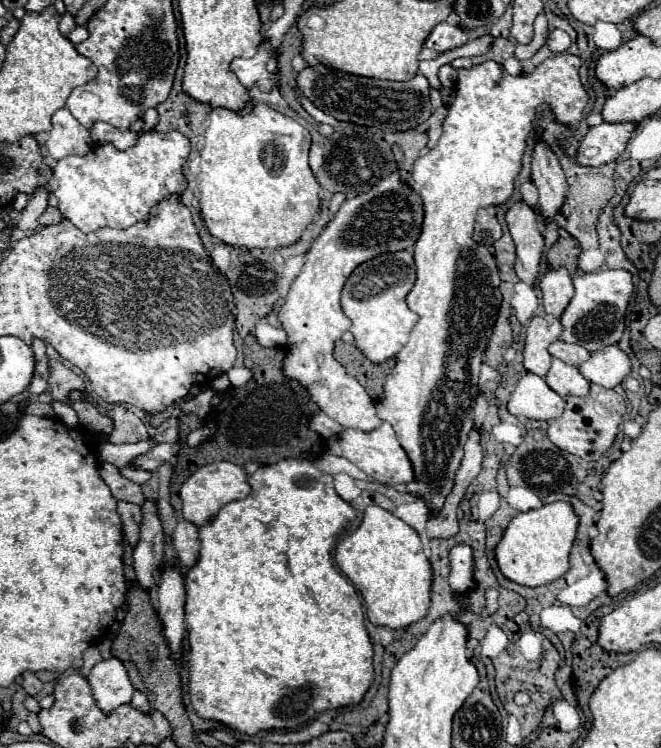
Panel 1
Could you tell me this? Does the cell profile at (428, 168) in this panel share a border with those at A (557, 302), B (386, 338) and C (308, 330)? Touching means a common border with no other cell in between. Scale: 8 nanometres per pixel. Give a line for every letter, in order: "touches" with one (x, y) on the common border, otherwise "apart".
A: apart
B: touches (408, 305)
C: touches (423, 213)

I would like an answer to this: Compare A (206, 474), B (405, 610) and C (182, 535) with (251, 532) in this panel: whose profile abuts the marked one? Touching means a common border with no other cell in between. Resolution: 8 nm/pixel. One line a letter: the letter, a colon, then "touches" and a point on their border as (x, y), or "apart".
A: touches (230, 502)
B: touches (348, 578)
C: touches (199, 550)

